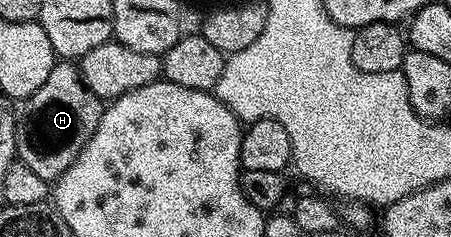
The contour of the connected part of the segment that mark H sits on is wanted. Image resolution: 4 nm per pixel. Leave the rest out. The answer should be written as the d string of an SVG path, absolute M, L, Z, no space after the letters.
M73 62L54 63L47 82L24 101L25 116L17 116L17 159L23 161L39 178L55 182L79 158L83 146L95 134L103 111L103 102L83 82L81 69Z

